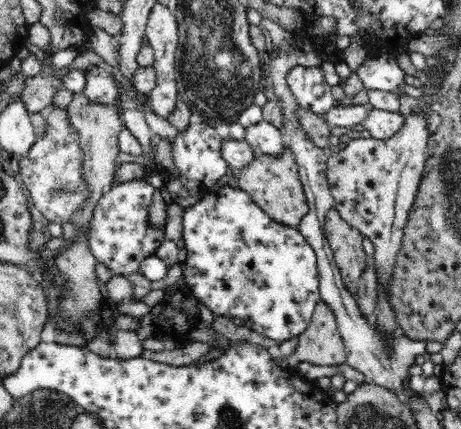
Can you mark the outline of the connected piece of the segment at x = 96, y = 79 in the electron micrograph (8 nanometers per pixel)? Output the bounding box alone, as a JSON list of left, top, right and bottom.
[82,64,120,108]

